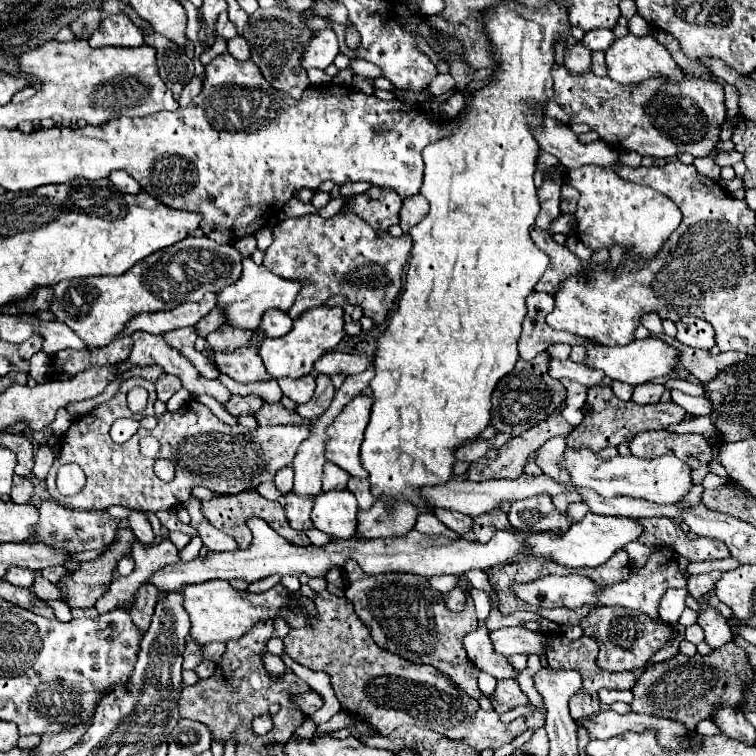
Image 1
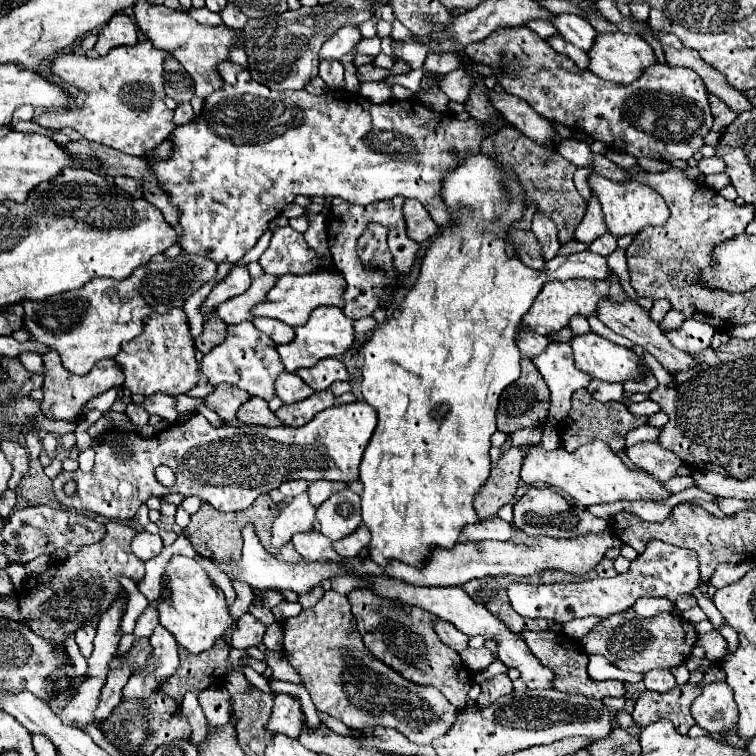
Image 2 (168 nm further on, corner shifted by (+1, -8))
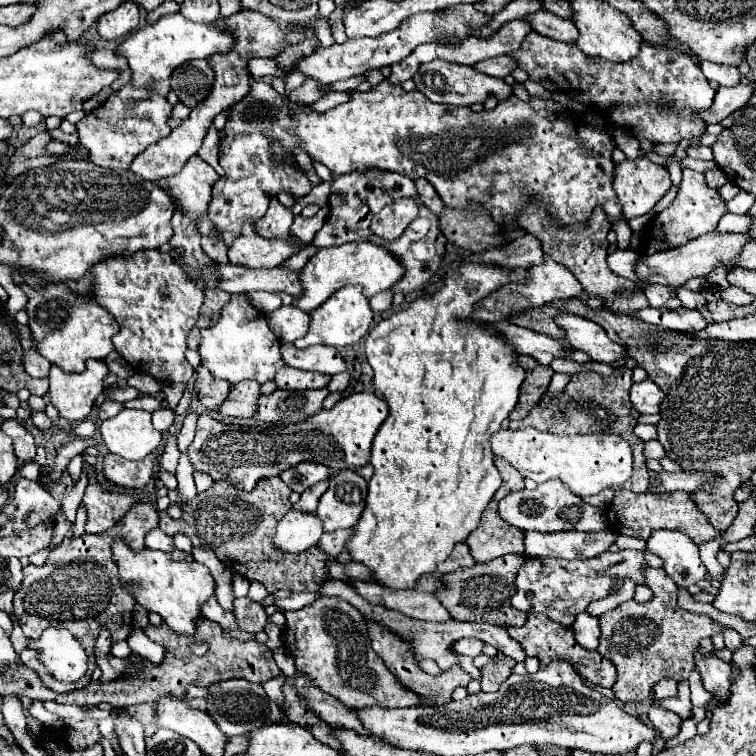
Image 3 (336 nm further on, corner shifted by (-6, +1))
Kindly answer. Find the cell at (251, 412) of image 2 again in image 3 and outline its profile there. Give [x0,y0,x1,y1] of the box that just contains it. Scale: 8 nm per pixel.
[220,381,260,417]

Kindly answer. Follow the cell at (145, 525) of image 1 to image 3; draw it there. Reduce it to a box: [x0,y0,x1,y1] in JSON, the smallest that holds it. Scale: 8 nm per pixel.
[146,529,174,553]

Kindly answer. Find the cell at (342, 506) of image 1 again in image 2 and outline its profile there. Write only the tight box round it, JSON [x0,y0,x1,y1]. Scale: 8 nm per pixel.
[315,488,361,542]

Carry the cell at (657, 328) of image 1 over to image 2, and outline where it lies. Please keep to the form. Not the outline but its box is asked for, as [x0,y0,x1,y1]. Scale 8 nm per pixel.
[649,300,671,322]

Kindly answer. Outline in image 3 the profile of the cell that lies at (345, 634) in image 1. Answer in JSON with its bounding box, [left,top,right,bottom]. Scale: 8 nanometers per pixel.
[284,597,422,709]

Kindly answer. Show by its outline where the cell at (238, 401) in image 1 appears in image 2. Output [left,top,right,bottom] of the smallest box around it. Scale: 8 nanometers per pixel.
[205,384,249,422]

